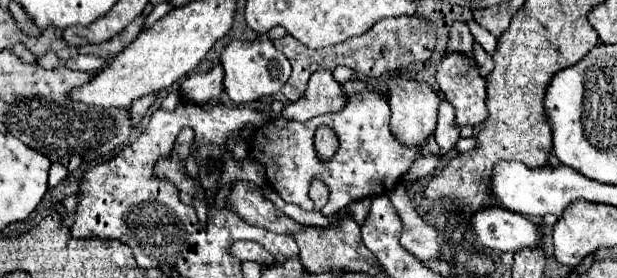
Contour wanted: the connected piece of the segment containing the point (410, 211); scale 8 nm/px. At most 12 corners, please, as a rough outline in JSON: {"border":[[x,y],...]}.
{"border":[[403,184],[389,200],[403,224],[401,244],[421,260],[441,260],[439,230],[413,208]]}

